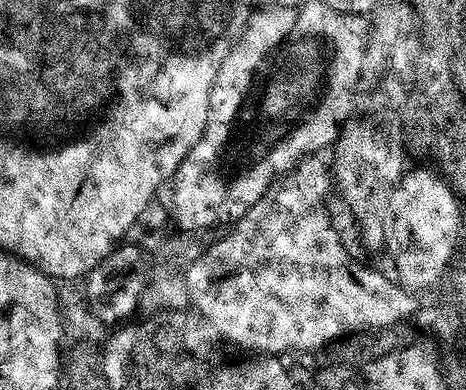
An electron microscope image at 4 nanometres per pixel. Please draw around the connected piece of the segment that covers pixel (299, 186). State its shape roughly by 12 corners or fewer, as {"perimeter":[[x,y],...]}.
{"perimeter":[[303,159],[187,270],[189,303],[253,354],[402,323]]}

